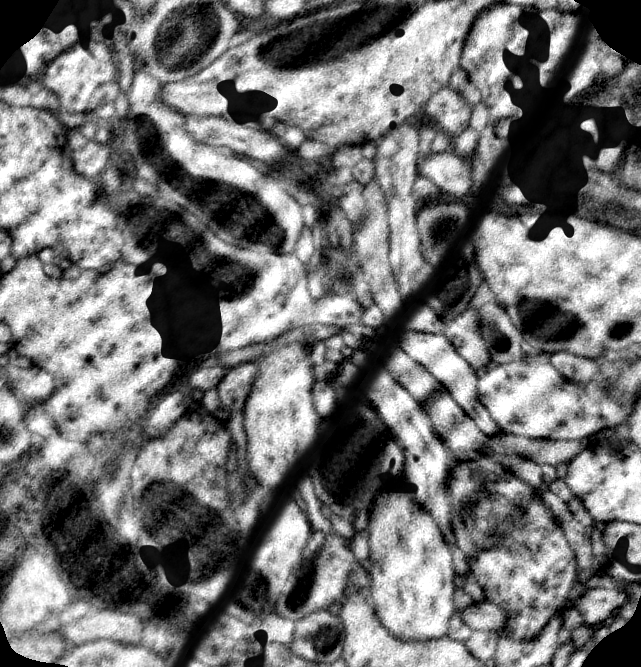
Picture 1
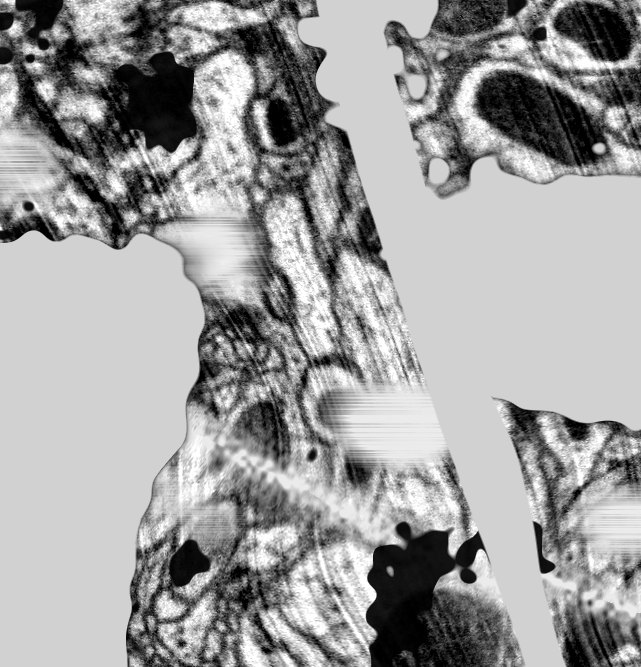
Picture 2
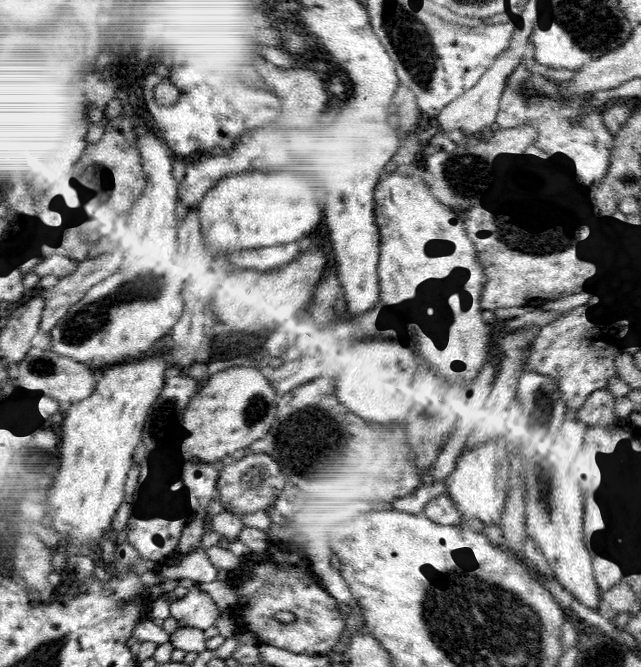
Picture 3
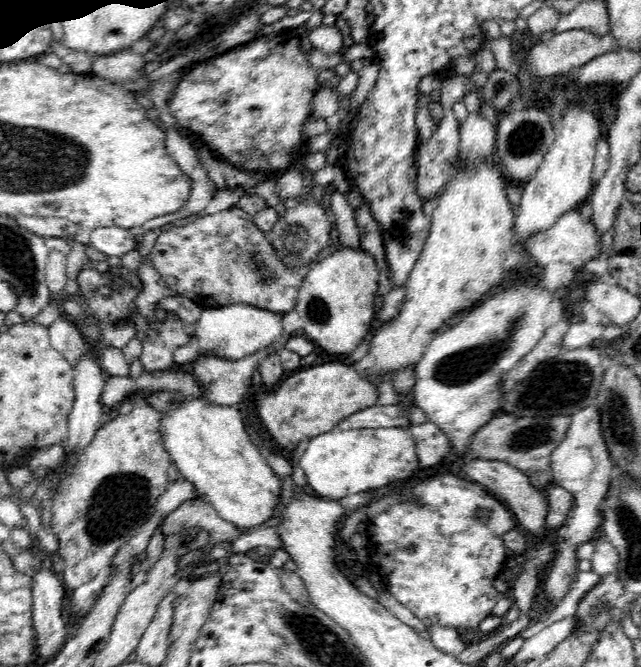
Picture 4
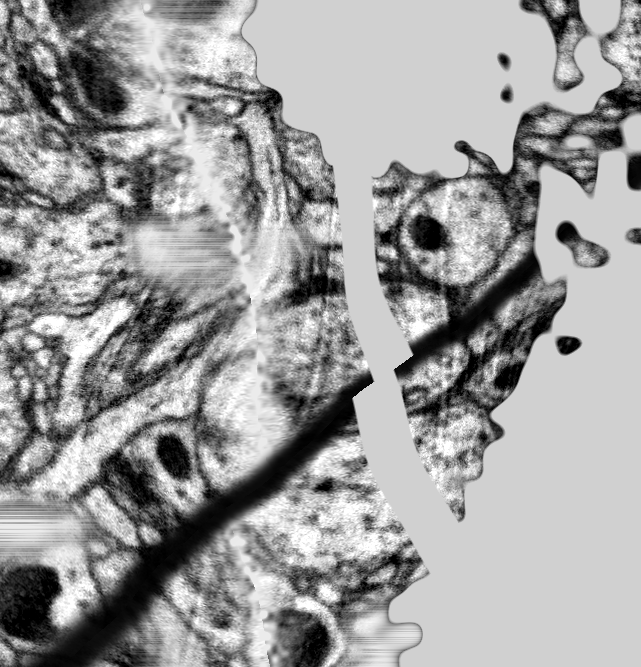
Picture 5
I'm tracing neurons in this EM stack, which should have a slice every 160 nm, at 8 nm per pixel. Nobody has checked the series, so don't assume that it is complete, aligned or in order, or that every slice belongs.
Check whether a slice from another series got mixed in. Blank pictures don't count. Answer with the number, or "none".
none

